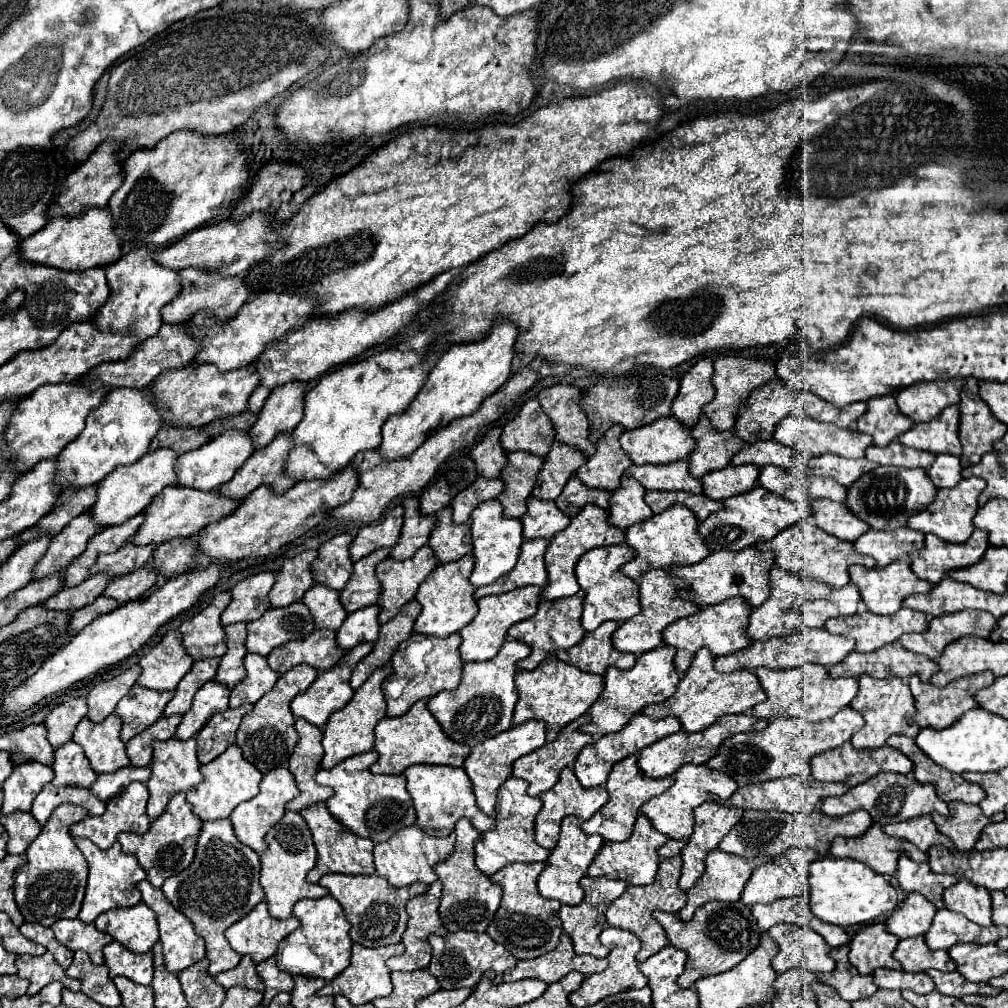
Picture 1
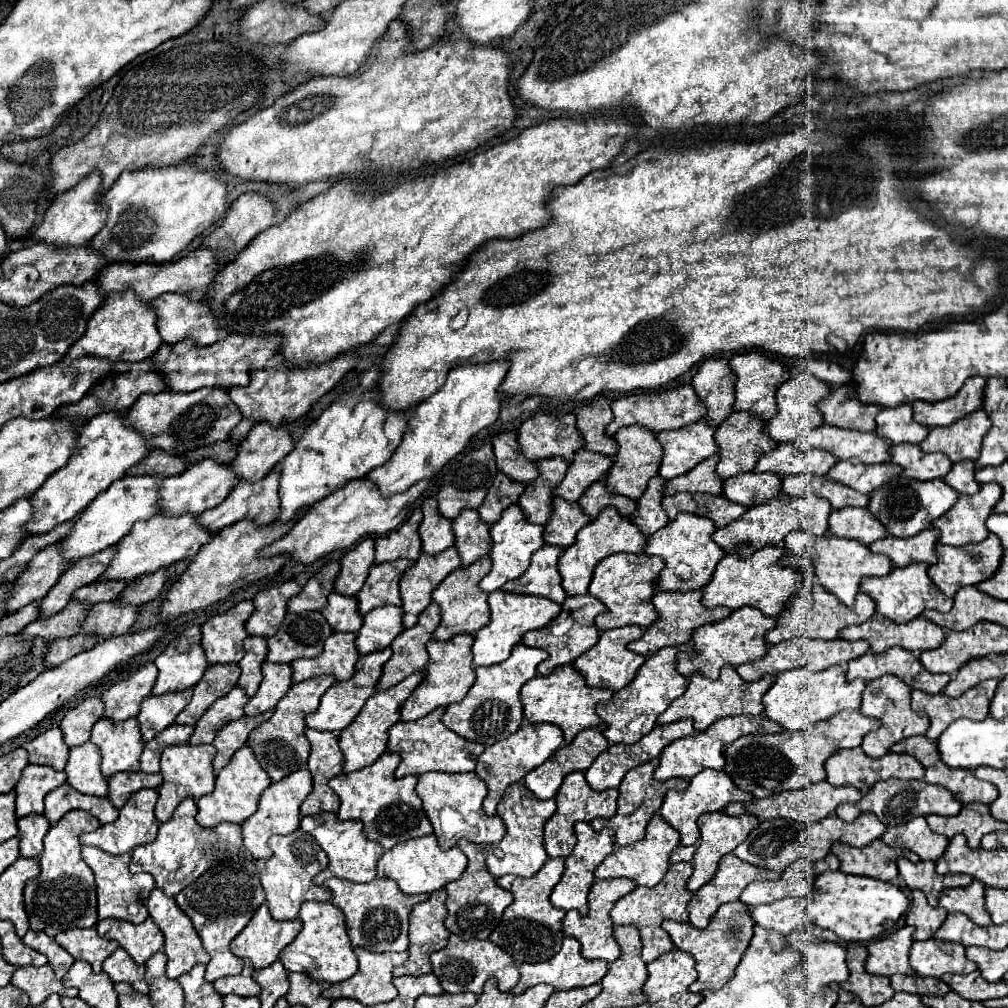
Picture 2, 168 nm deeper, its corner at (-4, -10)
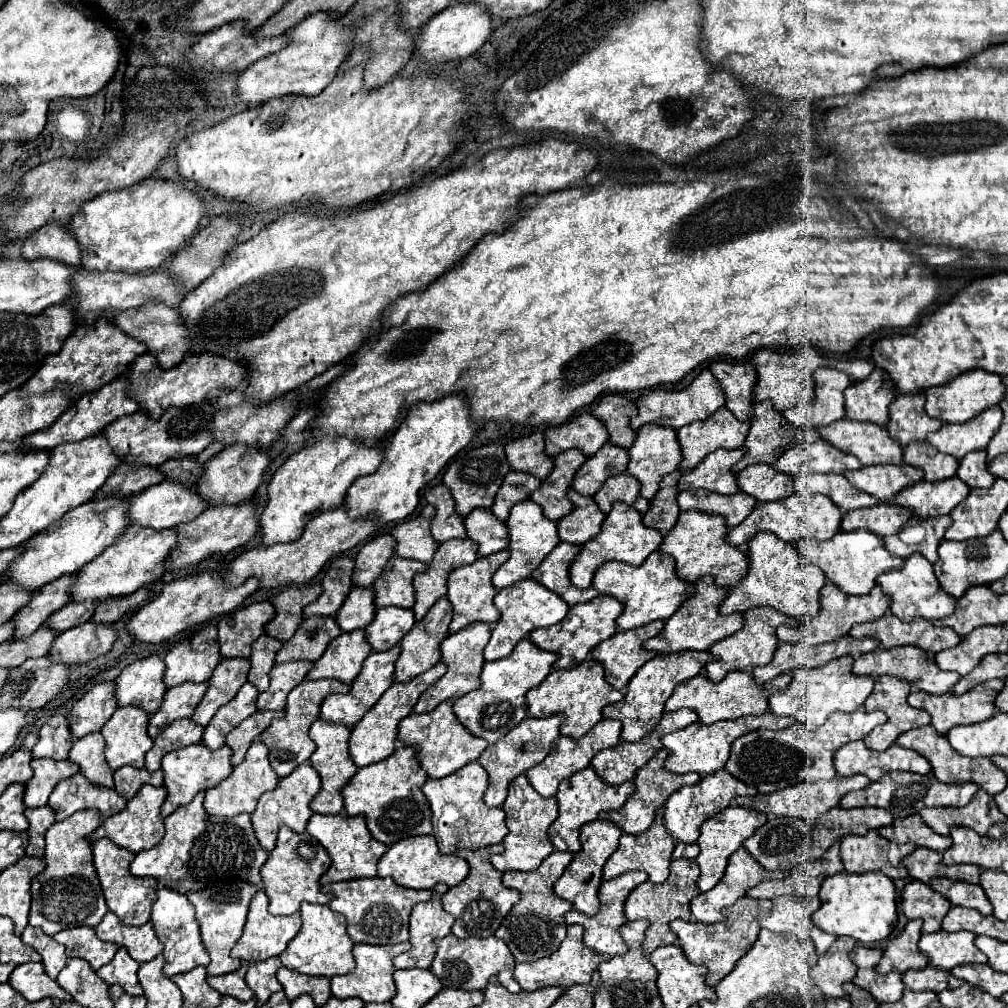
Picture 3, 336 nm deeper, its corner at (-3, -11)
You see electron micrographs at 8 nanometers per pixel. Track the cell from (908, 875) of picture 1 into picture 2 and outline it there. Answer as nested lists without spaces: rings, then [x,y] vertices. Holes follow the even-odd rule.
[[[908,858],[898,860],[898,870],[904,882],[908,884],[910,890],[922,890],[928,898],[928,904],[938,906],[938,896],[946,888],[960,888],[968,886],[974,878],[968,874],[946,874],[940,876],[936,874],[936,862],[932,860],[920,860],[920,862],[910,862]]]

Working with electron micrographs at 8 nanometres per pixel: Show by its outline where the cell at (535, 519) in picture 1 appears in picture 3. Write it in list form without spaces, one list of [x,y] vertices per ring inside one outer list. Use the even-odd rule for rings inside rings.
[[[569,489],[567,497],[573,501],[573,511],[557,521],[559,539],[571,545],[583,545],[593,539],[601,531],[601,523],[605,515],[597,509],[595,501],[589,497],[581,497],[573,489]]]

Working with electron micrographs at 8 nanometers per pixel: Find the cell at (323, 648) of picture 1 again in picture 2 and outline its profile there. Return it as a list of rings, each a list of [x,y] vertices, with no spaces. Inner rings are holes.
[[[332,634],[326,640],[324,652],[308,658],[308,660],[294,660],[292,662],[292,682],[302,682],[316,676],[334,676],[336,680],[348,680],[354,674],[354,664],[358,662],[360,654],[356,650],[356,634]]]

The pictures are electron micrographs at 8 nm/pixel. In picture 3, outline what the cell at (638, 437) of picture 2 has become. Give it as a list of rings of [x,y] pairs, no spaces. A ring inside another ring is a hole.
[[[643,425],[635,431],[635,441],[629,449],[629,465],[627,465],[627,475],[635,477],[641,485],[639,493],[645,499],[651,499],[657,493],[659,481],[663,475],[675,471],[675,467],[681,461],[681,451],[679,451],[679,443],[677,443],[677,435],[673,429],[667,427],[659,427],[659,425]]]

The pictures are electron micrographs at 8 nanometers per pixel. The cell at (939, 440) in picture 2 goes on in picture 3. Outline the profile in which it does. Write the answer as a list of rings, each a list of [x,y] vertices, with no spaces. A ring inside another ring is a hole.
[[[999,407],[985,409],[979,417],[963,423],[963,425],[947,425],[943,423],[939,431],[929,433],[927,441],[939,449],[941,453],[953,455],[955,459],[965,457],[971,451],[985,449],[995,431],[999,429],[1003,413]]]

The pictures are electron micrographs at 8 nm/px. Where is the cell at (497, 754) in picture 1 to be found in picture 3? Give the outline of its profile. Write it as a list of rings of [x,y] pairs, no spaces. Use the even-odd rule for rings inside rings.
[[[551,715],[551,717],[543,717],[543,719],[535,719],[535,717],[525,719],[515,729],[511,729],[503,739],[499,739],[495,745],[489,745],[481,753],[479,763],[489,773],[489,789],[485,793],[485,803],[489,807],[503,805],[509,783],[515,777],[519,777],[521,773],[525,773],[527,769],[539,765],[547,757],[547,753],[551,751],[551,745],[559,737],[561,723],[563,723],[563,715]]]

